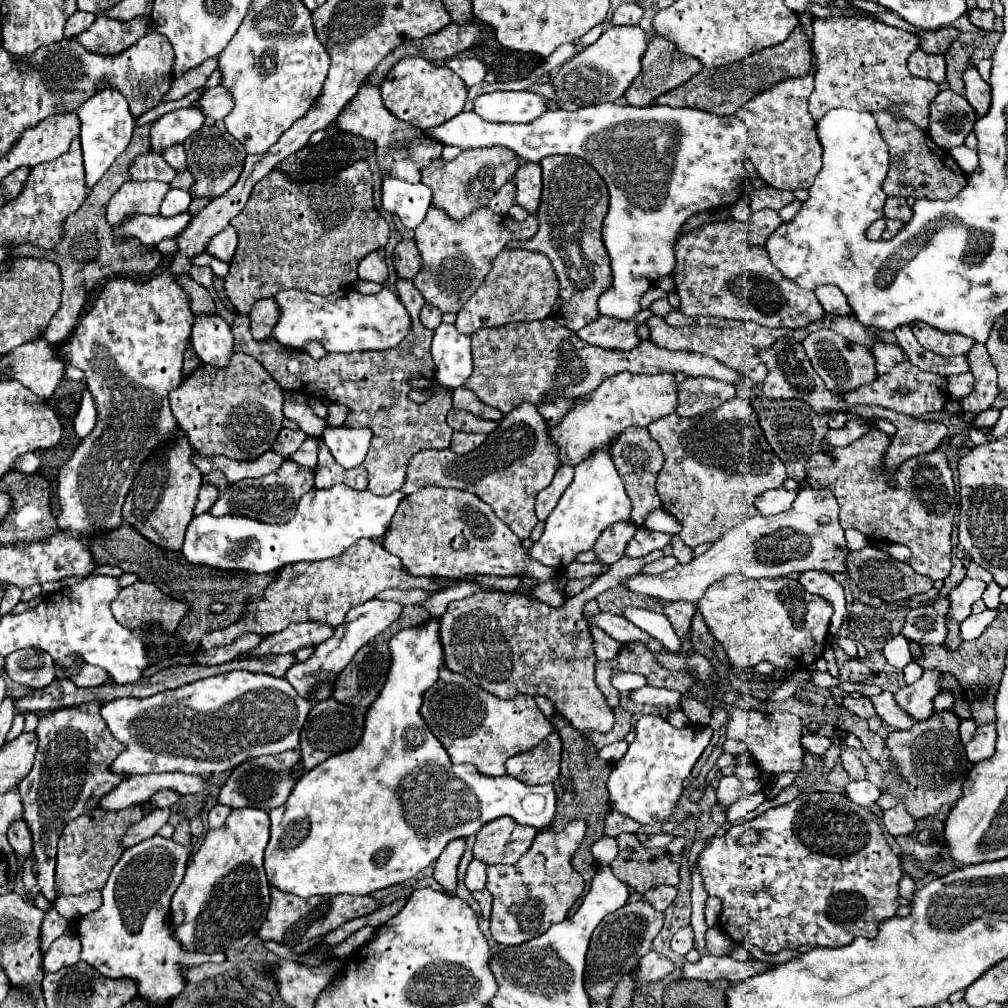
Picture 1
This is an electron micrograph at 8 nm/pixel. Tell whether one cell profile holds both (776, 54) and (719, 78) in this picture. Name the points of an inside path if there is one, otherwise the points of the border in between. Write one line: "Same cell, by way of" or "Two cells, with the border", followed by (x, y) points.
Same cell, by way of (751, 80)

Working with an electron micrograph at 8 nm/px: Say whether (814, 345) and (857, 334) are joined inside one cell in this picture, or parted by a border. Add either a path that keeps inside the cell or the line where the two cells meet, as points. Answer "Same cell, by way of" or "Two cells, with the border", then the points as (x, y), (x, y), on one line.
Two cells, with the border (802, 342), (814, 330), (829, 328), (845, 337), (845, 339), (856, 344), (865, 345), (870, 350)

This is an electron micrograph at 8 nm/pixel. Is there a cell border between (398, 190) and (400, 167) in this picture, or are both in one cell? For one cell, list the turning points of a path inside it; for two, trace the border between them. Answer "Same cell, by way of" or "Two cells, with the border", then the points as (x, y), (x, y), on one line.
Two cells, with the border (383, 175), (389, 176), (393, 179), (400, 179), (401, 181), (406, 181), (407, 183), (415, 184), (421, 182)

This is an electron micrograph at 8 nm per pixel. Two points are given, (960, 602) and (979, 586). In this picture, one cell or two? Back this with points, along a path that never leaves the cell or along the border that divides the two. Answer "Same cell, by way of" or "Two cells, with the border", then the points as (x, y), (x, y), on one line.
Same cell, by way of (967, 592)

